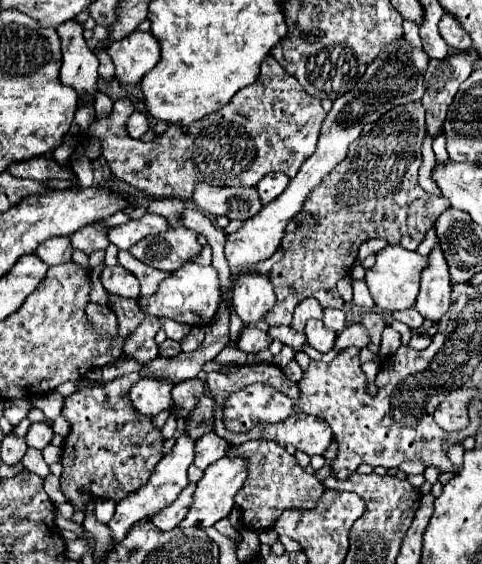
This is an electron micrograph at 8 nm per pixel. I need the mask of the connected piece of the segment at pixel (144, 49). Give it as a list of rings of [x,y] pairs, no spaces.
[[[136,29],[128,37],[114,41],[108,47],[108,55],[116,67],[116,79],[122,85],[134,85],[158,63],[160,43],[150,33]]]

